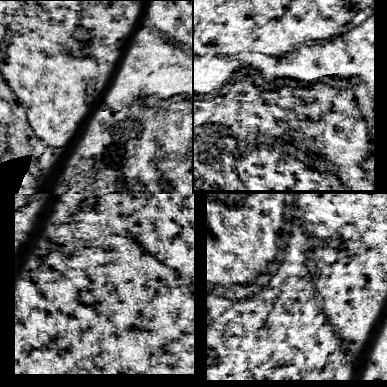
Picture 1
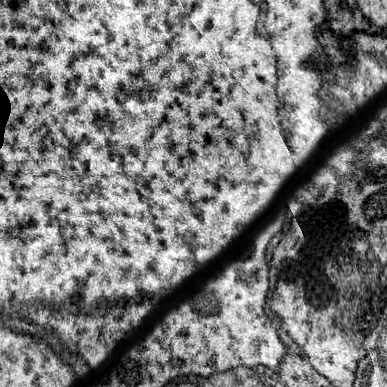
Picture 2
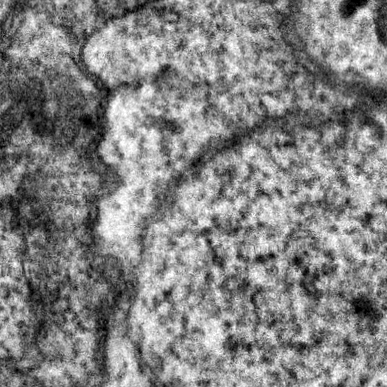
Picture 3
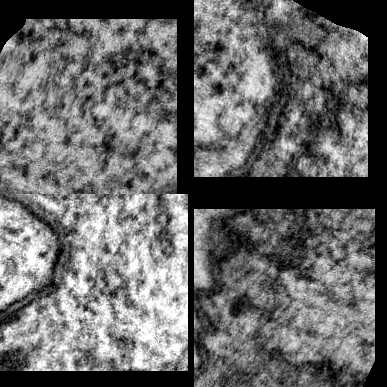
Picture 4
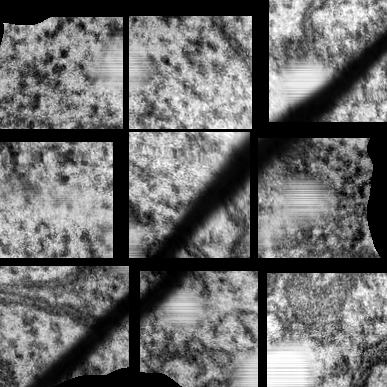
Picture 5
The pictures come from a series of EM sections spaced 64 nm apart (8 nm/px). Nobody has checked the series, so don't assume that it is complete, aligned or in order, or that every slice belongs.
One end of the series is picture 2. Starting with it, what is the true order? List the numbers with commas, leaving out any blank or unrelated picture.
2, 1, 3, 5, 4

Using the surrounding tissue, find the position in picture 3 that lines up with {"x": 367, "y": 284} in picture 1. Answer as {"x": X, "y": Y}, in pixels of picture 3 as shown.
{"x": 296, "y": 164}

